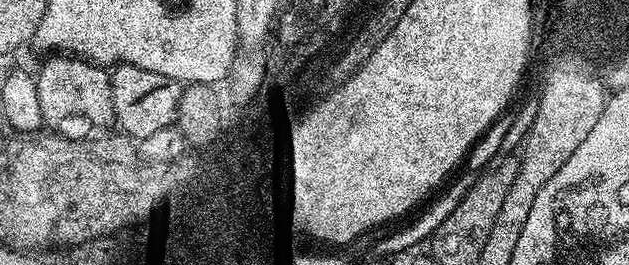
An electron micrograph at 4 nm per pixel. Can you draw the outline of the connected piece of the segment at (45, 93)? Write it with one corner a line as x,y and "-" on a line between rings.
51,54
48,60
40,66
35,76
37,86
37,99
41,102
41,114
48,125
59,124
62,120
71,120
74,116
80,116
91,124
96,124
99,130
106,129
115,119
113,110
113,98
111,97
111,72
106,67
92,64
90,60
82,59
70,54

